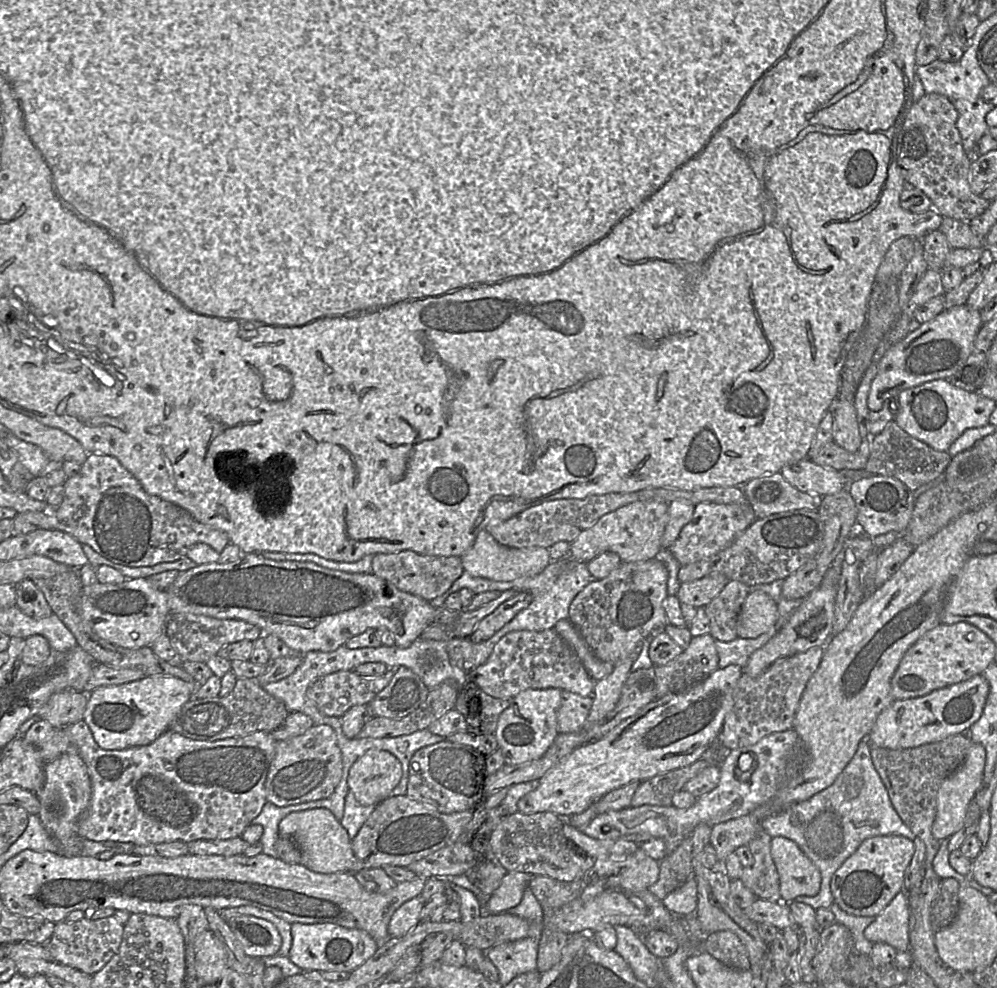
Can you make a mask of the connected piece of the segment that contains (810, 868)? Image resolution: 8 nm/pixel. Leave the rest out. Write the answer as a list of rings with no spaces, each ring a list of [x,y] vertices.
[[[772,837],[771,856],[779,875],[781,901],[815,896],[821,888],[821,873],[798,845],[785,837]]]

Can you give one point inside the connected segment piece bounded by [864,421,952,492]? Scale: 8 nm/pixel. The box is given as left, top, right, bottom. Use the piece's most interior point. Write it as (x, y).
(894, 453)

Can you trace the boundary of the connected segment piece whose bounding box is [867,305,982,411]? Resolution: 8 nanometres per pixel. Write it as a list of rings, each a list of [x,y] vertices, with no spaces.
[[[961,305],[945,309],[932,320],[908,333],[905,338],[890,347],[880,359],[877,373],[870,385],[868,408],[871,411],[879,411],[886,401],[896,399],[905,389],[951,377],[971,354],[981,325],[980,311]]]

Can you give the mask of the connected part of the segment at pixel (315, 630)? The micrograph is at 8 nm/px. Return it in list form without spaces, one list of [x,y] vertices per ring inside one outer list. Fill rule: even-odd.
[[[259,553],[242,554],[237,560],[220,563],[212,562],[196,565],[184,572],[180,572],[173,583],[166,589],[170,614],[203,614],[219,619],[239,619],[251,623],[262,630],[263,634],[273,634],[281,639],[288,647],[304,655],[310,651],[331,652],[344,645],[352,637],[365,632],[368,629],[386,628],[395,636],[395,646],[407,648],[433,621],[437,609],[427,600],[404,592],[387,581],[372,573],[346,573],[339,570],[329,569],[314,562],[276,561],[263,557]]]

